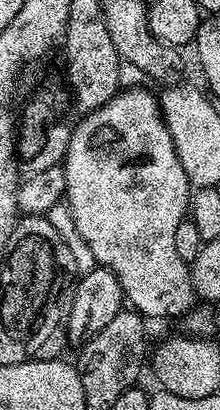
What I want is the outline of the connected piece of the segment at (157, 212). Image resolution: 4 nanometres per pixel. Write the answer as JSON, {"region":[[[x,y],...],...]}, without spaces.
{"region":[[[132,87],[129,91],[121,89],[117,91],[114,98],[106,101],[106,105],[87,112],[81,119],[84,120],[72,127],[70,145],[68,146],[68,152],[62,166],[66,177],[66,202],[70,213],[74,217],[74,225],[78,229],[82,241],[86,241],[86,245],[90,245],[90,253],[94,253],[97,264],[110,269],[114,273],[114,277],[118,277],[118,285],[122,285],[125,300],[135,310],[141,313],[153,311],[156,315],[177,315],[177,317],[187,315],[189,311],[193,310],[198,296],[196,290],[192,288],[189,264],[184,263],[182,257],[178,257],[178,252],[174,249],[174,237],[172,236],[172,228],[174,226],[174,218],[172,219],[172,195],[178,194],[180,187],[187,188],[189,181],[186,177],[186,169],[182,169],[182,161],[178,161],[178,153],[174,149],[174,141],[170,137],[168,126],[164,123],[164,114],[160,111],[159,98],[155,94],[151,95],[150,92],[143,91],[140,87]]]}

